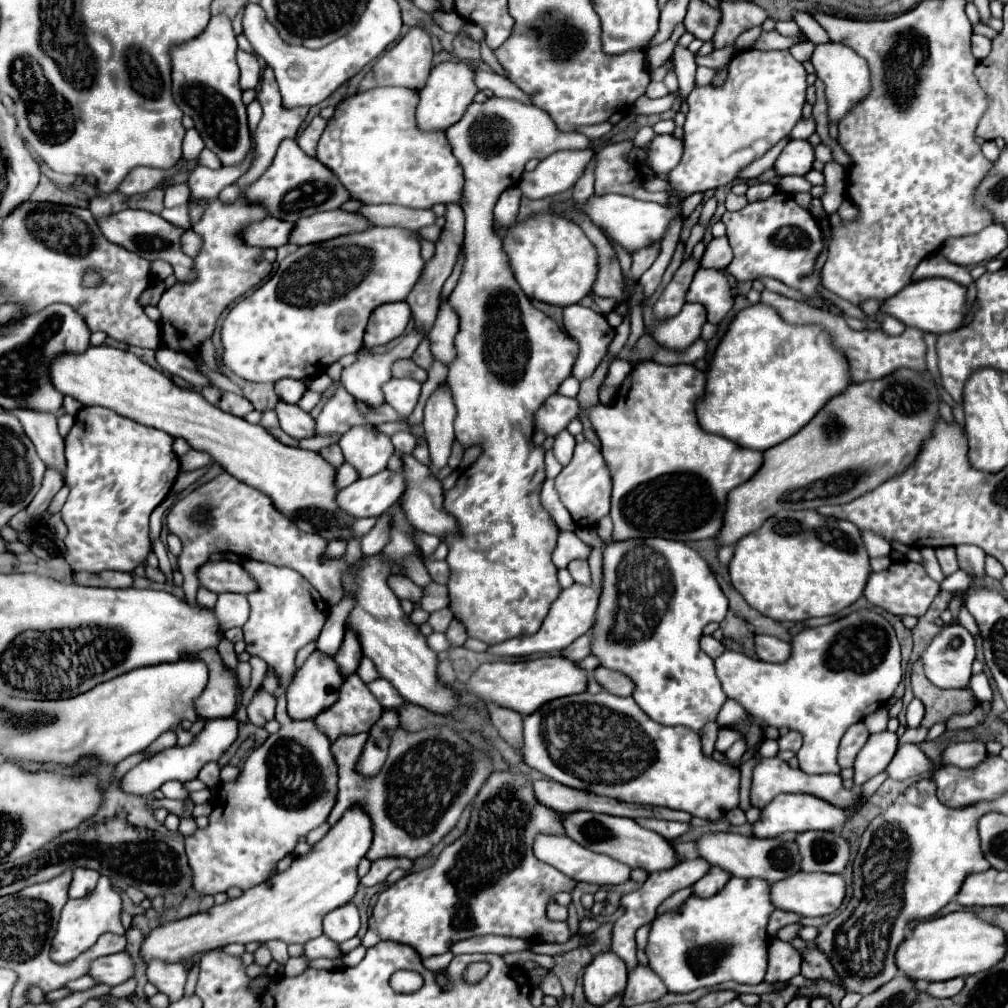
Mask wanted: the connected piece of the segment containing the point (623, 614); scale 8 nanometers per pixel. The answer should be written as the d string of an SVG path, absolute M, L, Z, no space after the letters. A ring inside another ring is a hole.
M621 540L621 542L611 542L611 544L605 546L605 552L603 552L603 590L601 590L599 610L597 610L597 618L595 618L595 628L593 628L595 642L593 642L591 654L601 660L601 666L621 670L629 678L633 678L633 682L637 684L637 688L633 692L633 698L653 722L663 724L663 726L687 726L687 728L699 732L707 722L717 718L723 702L727 700L725 692L721 690L719 678L715 674L713 658L709 658L709 656L705 656L705 652L701 652L699 638L703 634L703 628L709 622L721 622L725 618L727 610L729 610L729 600L723 594L719 582L715 580L715 574L711 572L707 562L701 558L701 554L695 552L693 548L689 548L687 544L681 544L677 540Z

